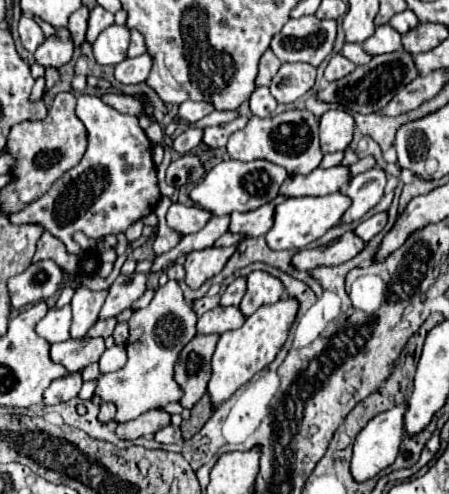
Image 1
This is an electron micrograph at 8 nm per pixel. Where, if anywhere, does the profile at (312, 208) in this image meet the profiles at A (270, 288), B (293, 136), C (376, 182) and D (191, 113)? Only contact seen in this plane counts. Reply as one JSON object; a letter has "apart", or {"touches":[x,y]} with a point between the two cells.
{"A":"apart","B":"apart","C":{"touches":[348,207]},"D":"apart"}

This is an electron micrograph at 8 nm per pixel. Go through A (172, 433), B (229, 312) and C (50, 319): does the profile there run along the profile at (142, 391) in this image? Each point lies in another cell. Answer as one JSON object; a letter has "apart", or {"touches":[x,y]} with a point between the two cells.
{"A":"apart","B":{"touches":[196,325]},"C":"apart"}

